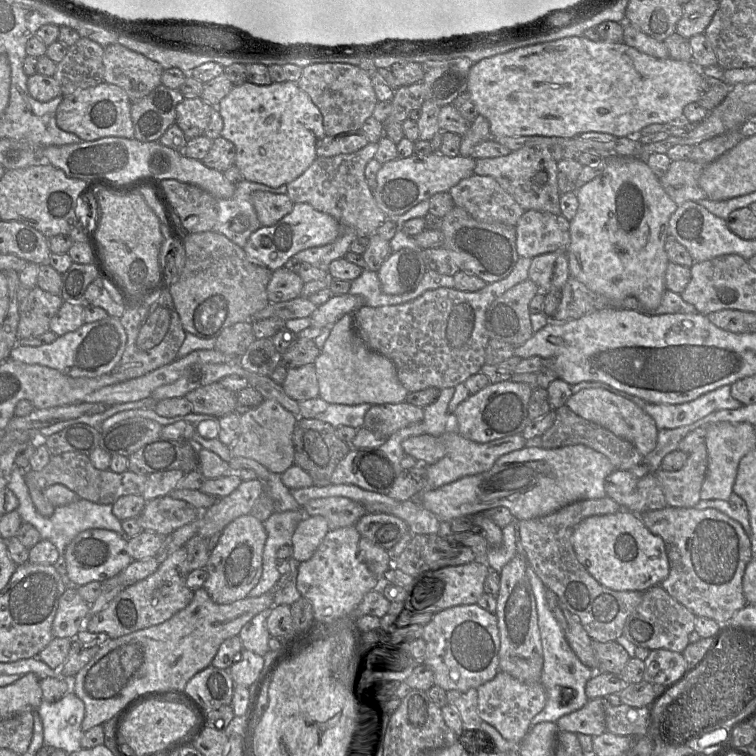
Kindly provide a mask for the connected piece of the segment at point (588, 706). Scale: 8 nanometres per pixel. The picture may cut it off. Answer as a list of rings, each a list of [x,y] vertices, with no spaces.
[[[591,698],[588,699],[586,704],[580,709],[573,711],[560,717],[556,724],[561,731],[568,731],[572,733],[582,733],[585,735],[597,736],[606,732],[605,724],[605,708],[608,702],[603,702],[602,698]]]

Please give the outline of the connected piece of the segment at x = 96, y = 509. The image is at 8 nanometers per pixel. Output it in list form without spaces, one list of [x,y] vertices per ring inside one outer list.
[[[16,468],[13,471],[11,479],[7,482],[6,487],[15,494],[19,501],[19,506],[17,507],[16,511],[20,515],[22,522],[33,525],[38,530],[43,539],[47,539],[57,548],[58,559],[54,566],[66,586],[74,584],[70,582],[67,575],[65,550],[68,544],[78,534],[89,529],[106,529],[126,536],[121,526],[121,520],[118,519],[112,511],[112,505],[97,504],[89,500],[79,498],[68,505],[55,507],[53,515],[51,517],[45,517],[41,515],[35,508],[25,481],[25,473],[23,469]]]

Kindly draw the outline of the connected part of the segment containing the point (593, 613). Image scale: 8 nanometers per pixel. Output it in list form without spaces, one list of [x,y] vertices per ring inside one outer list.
[[[613,499],[582,500],[568,504],[548,515],[516,523],[518,541],[524,557],[547,590],[557,596],[560,604],[576,615],[593,641],[615,641],[623,635],[627,618],[641,603],[642,591],[614,591],[600,584],[578,561],[571,537],[574,528],[585,518],[610,515],[621,511],[622,507]]]

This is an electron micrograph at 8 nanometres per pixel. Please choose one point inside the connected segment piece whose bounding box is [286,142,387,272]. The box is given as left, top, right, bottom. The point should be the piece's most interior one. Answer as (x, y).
(337, 185)

